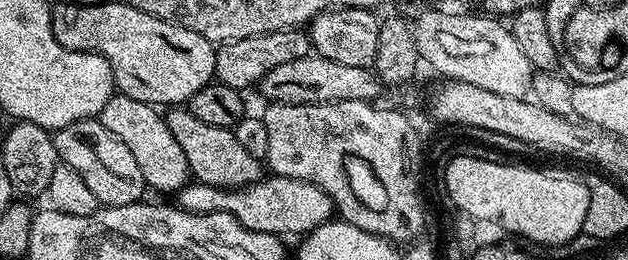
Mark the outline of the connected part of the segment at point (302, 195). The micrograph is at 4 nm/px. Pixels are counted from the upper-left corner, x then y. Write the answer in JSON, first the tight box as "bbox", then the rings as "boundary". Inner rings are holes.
{"bbox":[175,174,335,237],"boundary":[[[275,174],[262,177],[258,183],[232,189],[212,187],[206,183],[193,181],[176,192],[175,199],[185,211],[195,213],[226,211],[247,229],[255,229],[259,233],[271,233],[278,237],[286,237],[285,235],[304,237],[319,225],[330,222],[335,215],[333,198],[323,193],[323,189],[302,179]]]}

